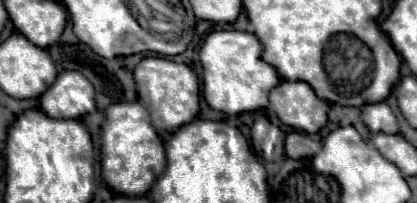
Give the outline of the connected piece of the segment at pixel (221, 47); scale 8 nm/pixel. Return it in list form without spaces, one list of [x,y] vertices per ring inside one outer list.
[[[214,30],[209,32],[200,48],[202,62],[202,94],[210,108],[224,114],[256,112],[268,106],[270,90],[280,84],[276,68],[262,60],[262,44],[256,34],[240,30]]]

